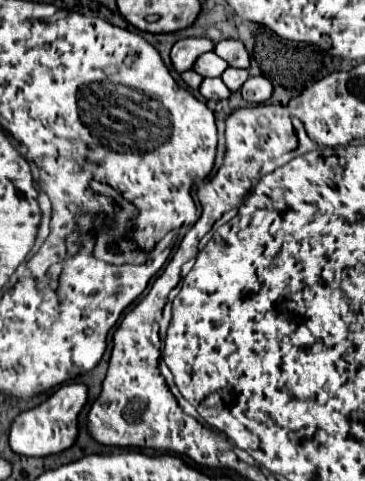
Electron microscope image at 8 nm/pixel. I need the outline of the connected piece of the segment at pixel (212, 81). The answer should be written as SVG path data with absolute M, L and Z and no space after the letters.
M204 78L202 86L200 86L200 94L208 100L226 100L232 92L222 82L222 78Z

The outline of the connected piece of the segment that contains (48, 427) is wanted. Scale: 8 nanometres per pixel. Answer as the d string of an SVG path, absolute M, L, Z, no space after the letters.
M62 384L46 402L22 412L10 428L10 448L20 456L48 456L70 448L78 436L78 414L86 404L84 384Z

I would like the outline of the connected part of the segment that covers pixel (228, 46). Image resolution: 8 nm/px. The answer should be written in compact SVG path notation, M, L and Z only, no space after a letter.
M220 40L214 46L214 52L234 68L248 68L250 66L248 52L242 46L242 42L238 42L238 40Z

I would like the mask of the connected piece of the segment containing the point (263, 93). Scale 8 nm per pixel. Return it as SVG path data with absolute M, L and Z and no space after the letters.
M250 76L244 82L244 86L240 88L240 92L242 92L244 100L248 100L252 104L262 104L262 102L266 102L272 96L272 86L270 86L268 78Z

